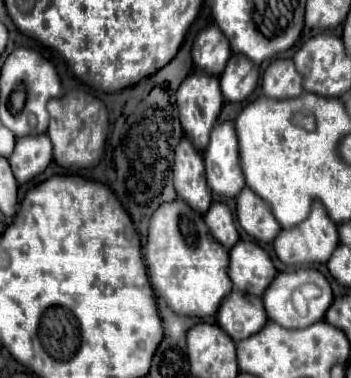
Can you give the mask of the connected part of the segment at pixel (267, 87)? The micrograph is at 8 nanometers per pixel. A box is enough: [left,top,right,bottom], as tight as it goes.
[262,59,302,99]

